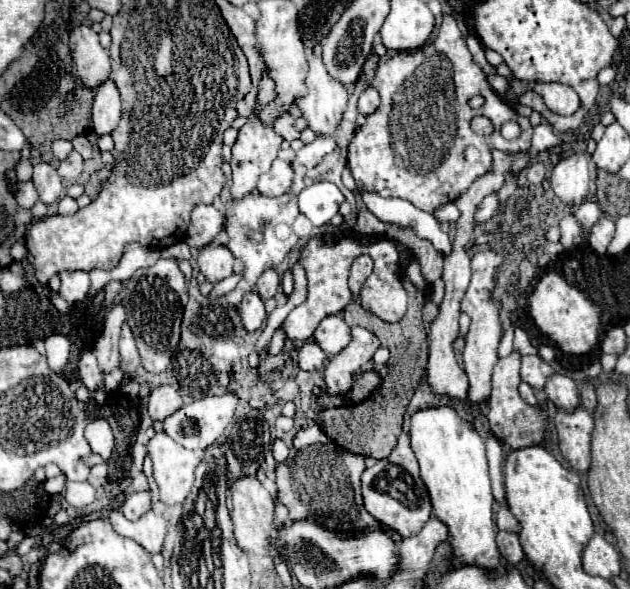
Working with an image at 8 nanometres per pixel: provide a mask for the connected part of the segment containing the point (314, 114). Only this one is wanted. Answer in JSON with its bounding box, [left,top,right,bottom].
[297,49,347,137]

